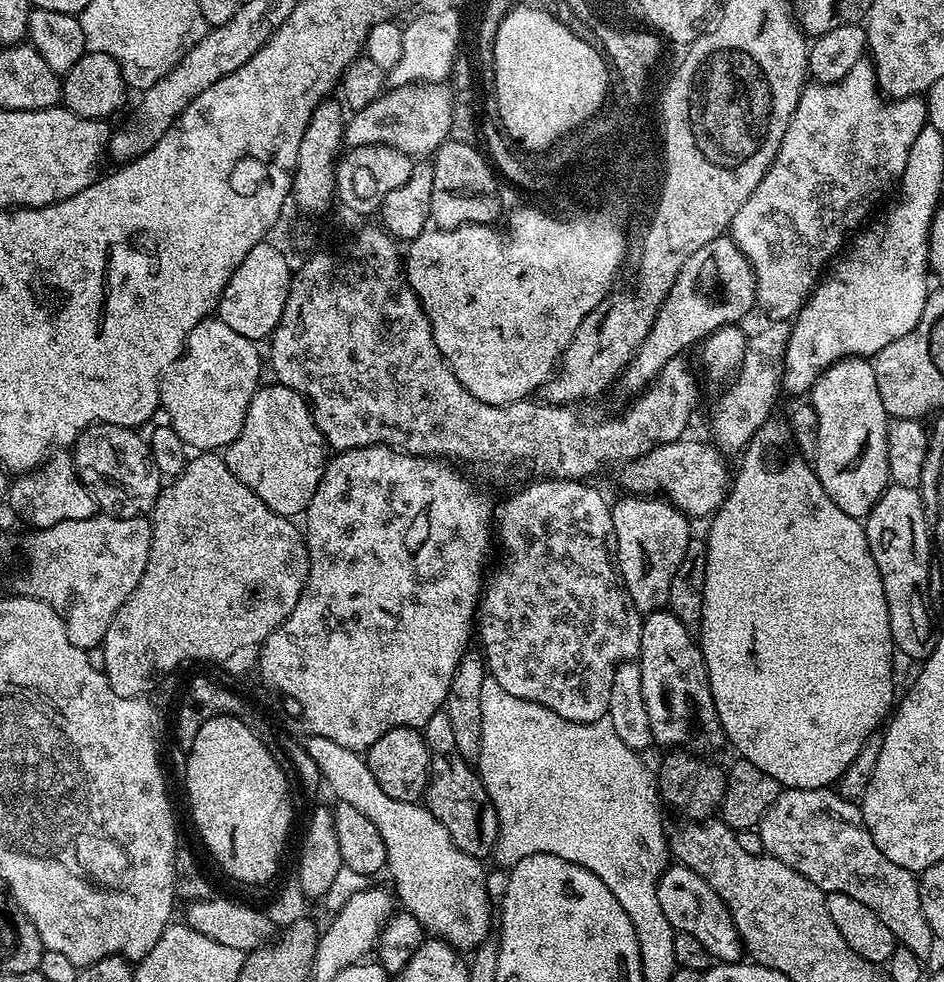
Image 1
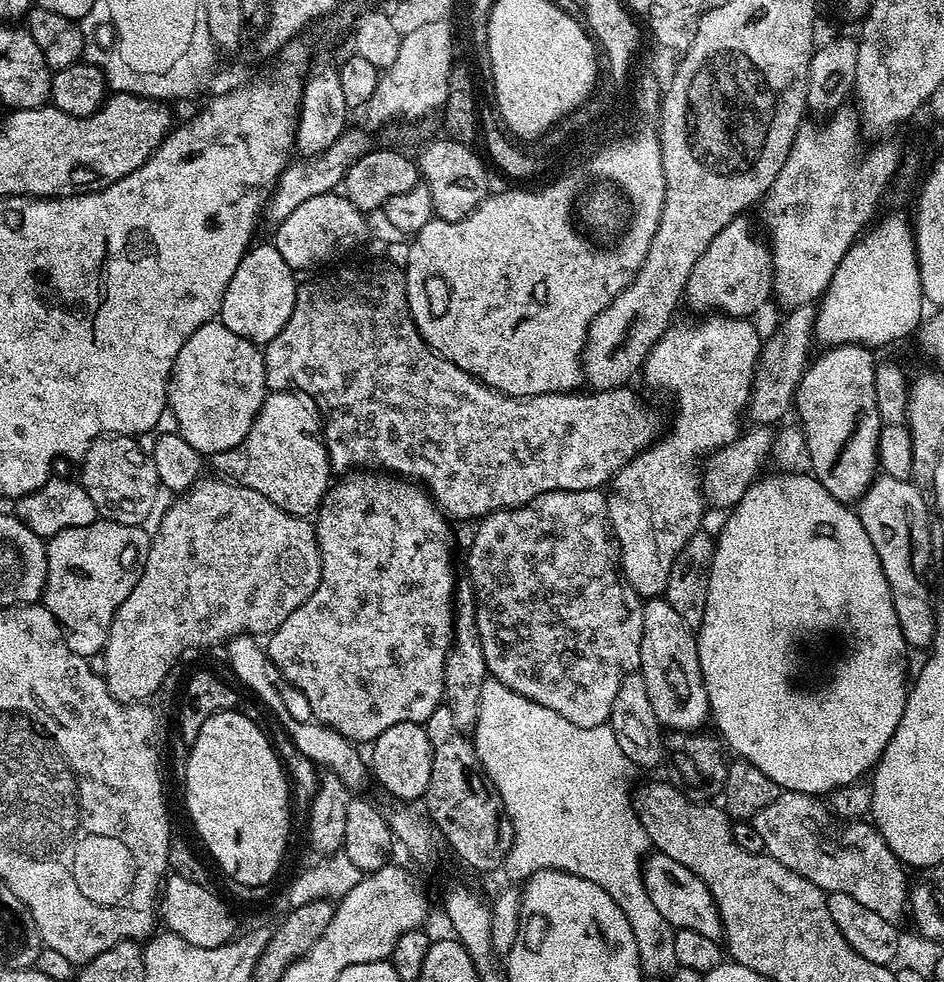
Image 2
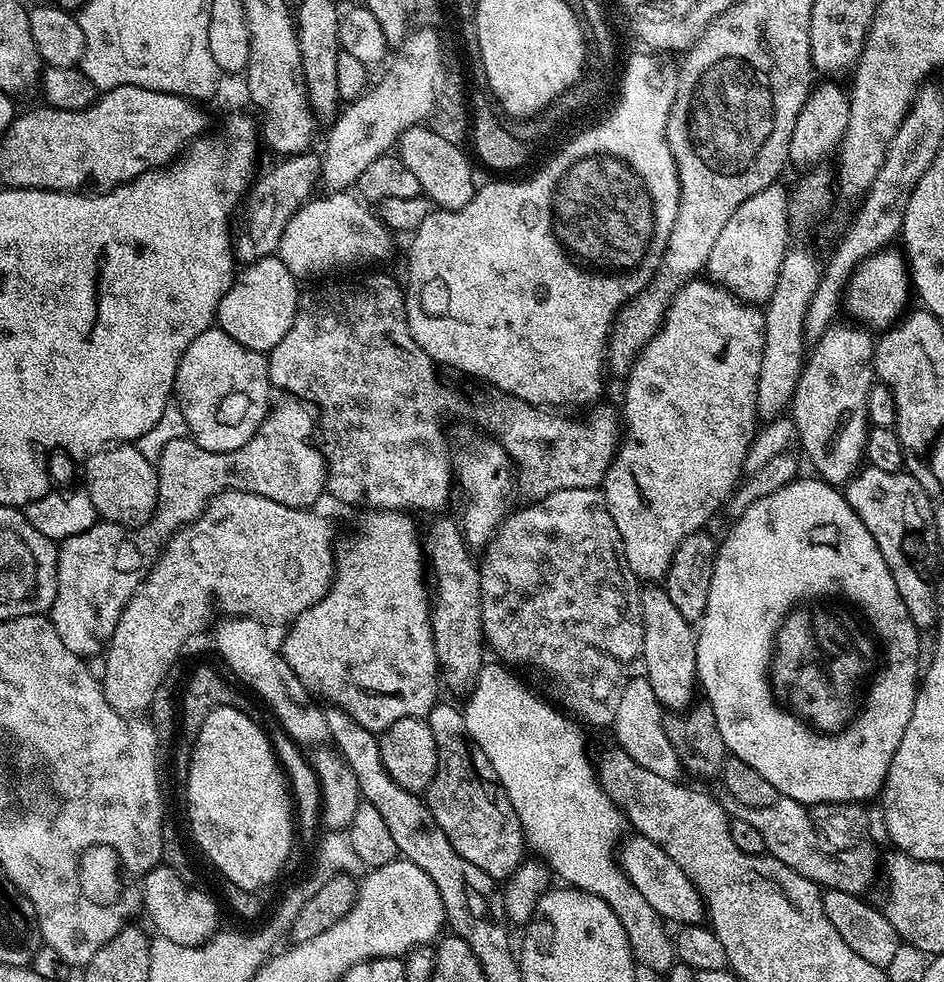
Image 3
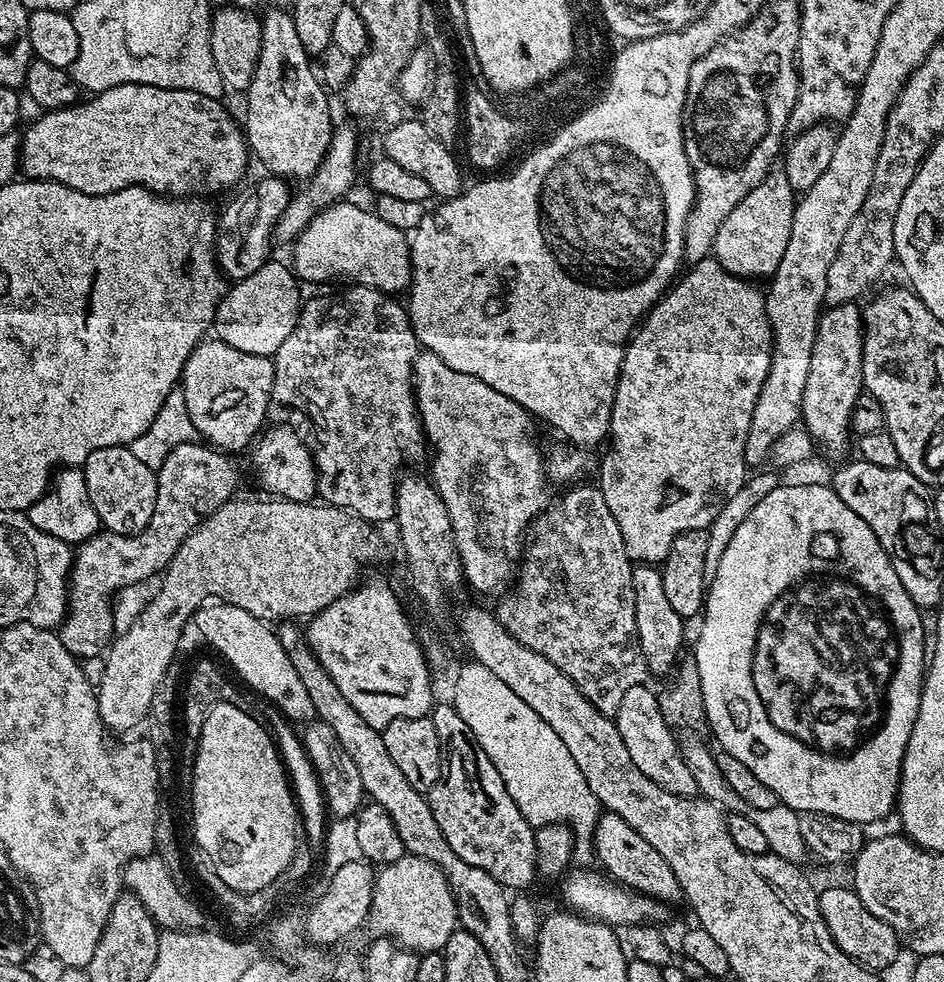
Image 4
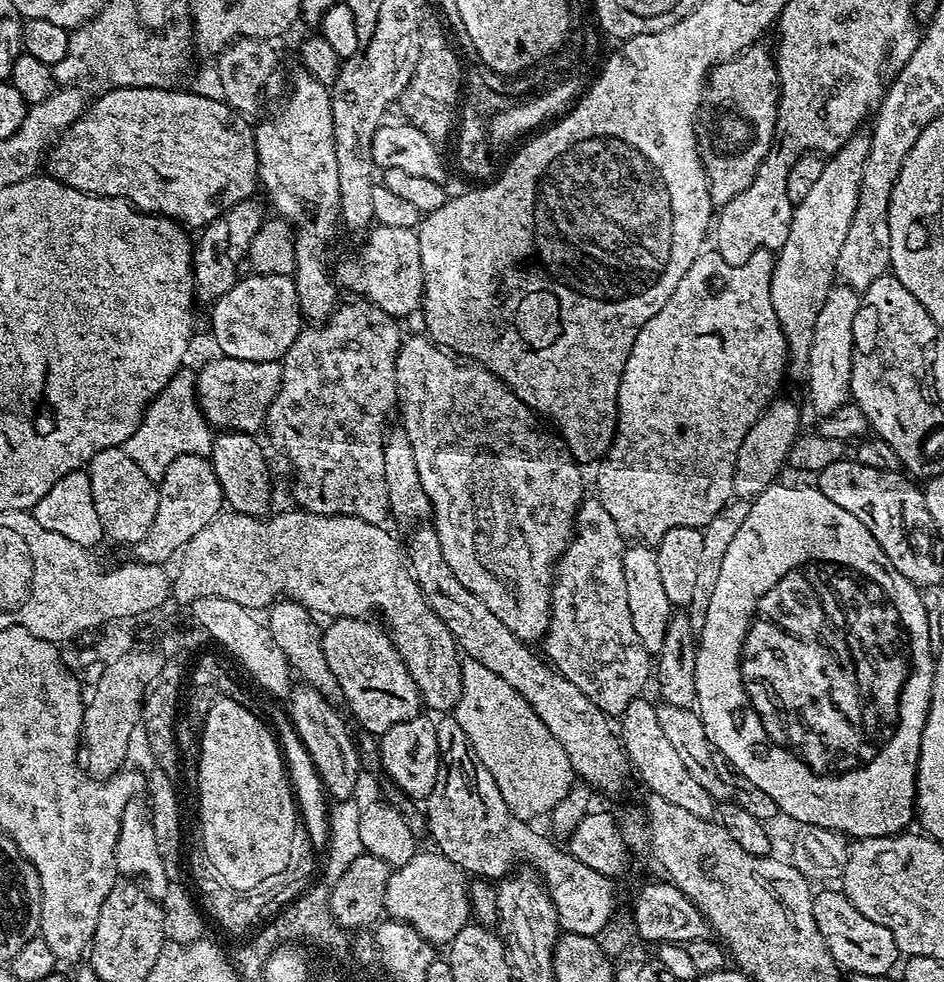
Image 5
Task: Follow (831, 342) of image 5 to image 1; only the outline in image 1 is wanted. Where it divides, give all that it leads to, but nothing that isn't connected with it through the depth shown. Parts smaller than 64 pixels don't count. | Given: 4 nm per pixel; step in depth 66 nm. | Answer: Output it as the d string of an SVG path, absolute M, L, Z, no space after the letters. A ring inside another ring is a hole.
M849 358L831 364L810 389L810 403L817 412L817 440L815 442L814 467L826 494L842 510L858 521L863 521L870 510L890 487L890 462L888 461L888 426L890 417L882 406L882 394L878 394L878 382L874 382L871 359Z

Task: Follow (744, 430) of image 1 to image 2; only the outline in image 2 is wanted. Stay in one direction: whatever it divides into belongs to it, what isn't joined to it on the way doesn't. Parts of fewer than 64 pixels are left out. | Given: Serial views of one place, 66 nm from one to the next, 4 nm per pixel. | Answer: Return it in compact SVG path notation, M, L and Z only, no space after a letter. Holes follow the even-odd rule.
M811 304L793 308L780 326L780 337L772 336L763 341L756 376L752 380L752 399L748 402L746 416L756 426L772 426L775 420L783 418L794 404L796 388L804 377L804 370L810 363L808 351L814 345L816 331L816 308Z

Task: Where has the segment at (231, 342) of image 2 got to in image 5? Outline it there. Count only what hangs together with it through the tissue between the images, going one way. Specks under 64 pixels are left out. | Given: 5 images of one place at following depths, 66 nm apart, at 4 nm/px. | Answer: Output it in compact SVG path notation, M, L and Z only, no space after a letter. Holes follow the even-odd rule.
M217 355L204 369L195 373L196 401L205 421L213 429L259 433L272 400L280 389L281 361L246 362L242 358Z

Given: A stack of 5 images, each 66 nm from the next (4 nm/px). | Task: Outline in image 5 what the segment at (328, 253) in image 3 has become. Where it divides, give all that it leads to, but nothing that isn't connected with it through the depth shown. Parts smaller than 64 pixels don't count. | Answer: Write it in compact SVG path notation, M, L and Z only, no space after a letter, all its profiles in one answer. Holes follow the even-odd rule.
M376 226L368 234L357 256L342 261L337 268L335 265L334 279L337 285L341 289L349 288L356 292L352 294L363 293L369 302L377 304L391 316L403 318L411 312L419 313L424 302L424 279L422 250L418 246L416 232L398 226Z

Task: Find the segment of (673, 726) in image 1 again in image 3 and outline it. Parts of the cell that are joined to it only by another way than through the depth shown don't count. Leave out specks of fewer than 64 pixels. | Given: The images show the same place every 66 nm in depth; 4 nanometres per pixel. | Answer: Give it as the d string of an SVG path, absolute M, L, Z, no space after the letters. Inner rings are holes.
M648 586L641 591L642 622L644 623L644 662L643 675L648 677L654 698L658 698L660 707L665 710L683 710L693 703L692 695L698 692L698 677L696 675L696 632L693 625L670 602L667 587Z

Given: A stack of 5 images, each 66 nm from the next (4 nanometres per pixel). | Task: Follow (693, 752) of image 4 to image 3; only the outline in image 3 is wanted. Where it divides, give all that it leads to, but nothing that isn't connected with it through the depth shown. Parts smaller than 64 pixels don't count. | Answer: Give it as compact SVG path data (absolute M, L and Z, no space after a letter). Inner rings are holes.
M723 793L719 797L719 801L729 817L750 822L750 826L754 826L760 831L768 847L767 855L790 866L790 870L802 874L802 878L819 884L821 889L833 888L842 890L846 894L863 897L865 895L864 888L870 887L875 880L878 880L878 856L876 860L874 849L857 846L840 851L825 850L826 852L823 852L816 845L818 832L813 827L810 811L805 805L780 796L770 806L750 807L738 803L737 799L728 793Z

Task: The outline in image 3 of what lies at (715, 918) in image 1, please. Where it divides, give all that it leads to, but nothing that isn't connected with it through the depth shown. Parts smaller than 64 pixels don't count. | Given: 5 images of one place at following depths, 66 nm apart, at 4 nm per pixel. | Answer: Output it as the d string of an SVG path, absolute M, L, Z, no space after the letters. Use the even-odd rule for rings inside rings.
M632 834L627 840L628 837L619 845L618 863L634 890L638 890L638 894L642 894L642 898L646 898L646 902L650 902L650 906L654 906L656 913L666 922L676 926L704 924L704 899L694 882L690 882L688 875L674 862L674 858L670 858L662 846L650 842L650 838L645 836Z

